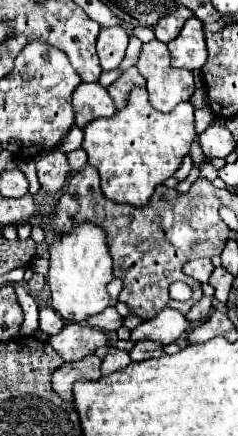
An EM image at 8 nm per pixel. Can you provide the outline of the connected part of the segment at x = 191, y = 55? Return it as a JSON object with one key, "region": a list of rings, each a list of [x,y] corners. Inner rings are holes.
{"region":[[[190,18],[182,32],[168,42],[168,48],[172,54],[172,68],[200,70],[208,58],[202,22],[198,18]]]}

